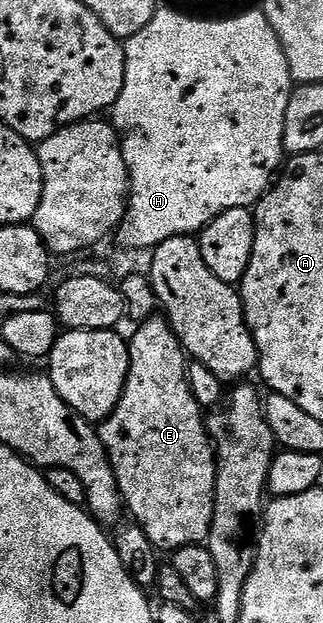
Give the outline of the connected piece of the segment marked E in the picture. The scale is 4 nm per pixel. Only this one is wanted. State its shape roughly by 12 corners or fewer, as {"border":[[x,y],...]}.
{"border":[[166,316],[97,432],[156,550],[206,542],[215,451]]}

